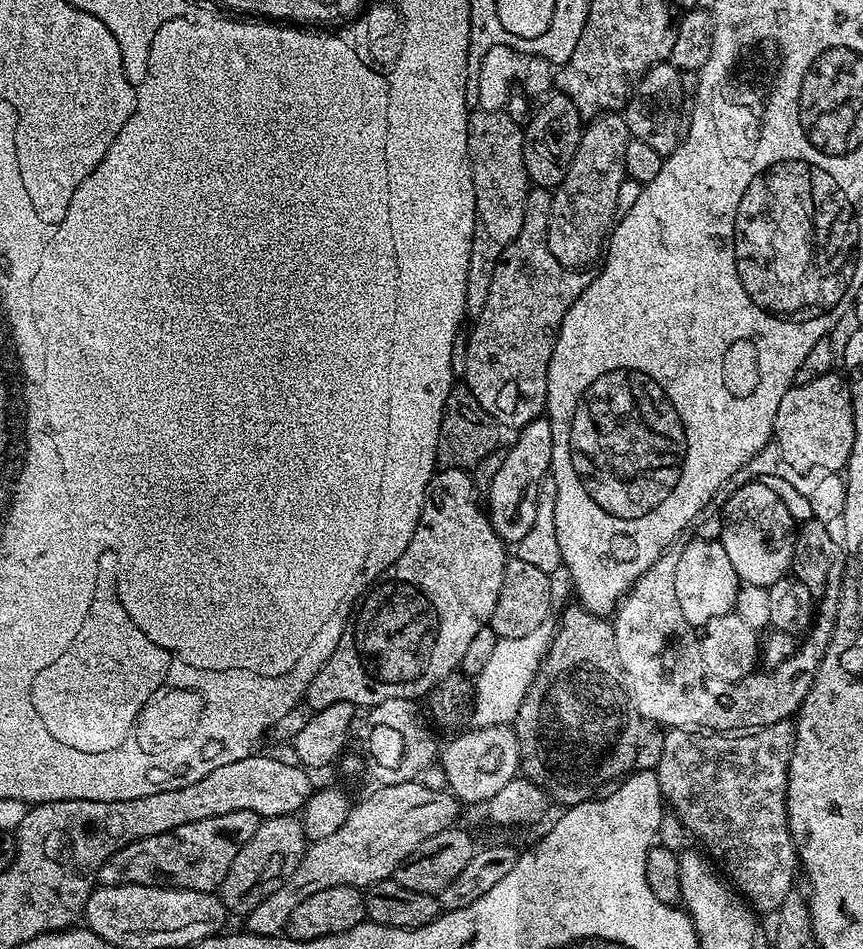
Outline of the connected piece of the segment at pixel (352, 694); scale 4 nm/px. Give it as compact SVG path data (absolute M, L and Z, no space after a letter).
M441 467L433 475L432 480L428 484L428 494L424 497L424 508L420 511L420 521L414 530L414 538L410 538L410 546L406 546L406 550L402 555L364 593L358 607L355 609L354 615L344 628L344 633L334 650L334 654L330 654L330 658L324 663L322 670L318 670L318 674L314 674L314 678L310 682L306 693L306 704L309 704L312 710L325 708L334 702L350 702L357 706L363 706L363 704L366 704L365 706L373 706L392 698L419 701L421 699L420 696L427 697L438 682L442 682L459 669L462 662L462 654L466 654L474 634L478 634L478 630L485 627L492 619L494 606L498 602L498 594L502 590L504 565L510 559L509 553L504 553L506 545L501 540L499 534L492 529L492 521L488 519L485 509L481 505L480 508L476 505L476 495L478 495L478 489L473 477L465 469Z

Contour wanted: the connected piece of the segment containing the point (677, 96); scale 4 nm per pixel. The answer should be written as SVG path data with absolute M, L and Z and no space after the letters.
M671 62L655 64L652 69L636 83L632 89L632 95L628 103L622 109L622 115L628 127L629 137L638 142L646 142L658 154L667 157L680 145L678 136L678 114L686 101L682 92L680 69L674 67Z

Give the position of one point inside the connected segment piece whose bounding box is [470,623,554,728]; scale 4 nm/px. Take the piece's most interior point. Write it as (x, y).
(502, 687)

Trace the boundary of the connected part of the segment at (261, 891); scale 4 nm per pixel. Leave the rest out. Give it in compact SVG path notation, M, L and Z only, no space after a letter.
M295 815L261 819L250 842L246 842L246 846L234 854L234 862L230 862L230 870L226 870L226 878L220 883L218 895L225 909L229 913L240 912L239 914L254 910L258 902L270 898L270 894L274 894L274 890L278 890L278 886L282 886L282 882L294 874L305 851L306 837Z

